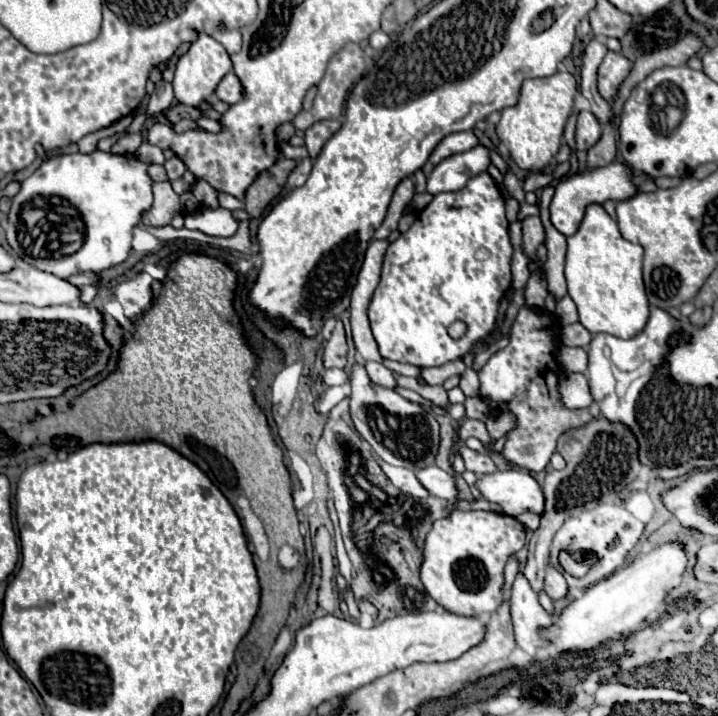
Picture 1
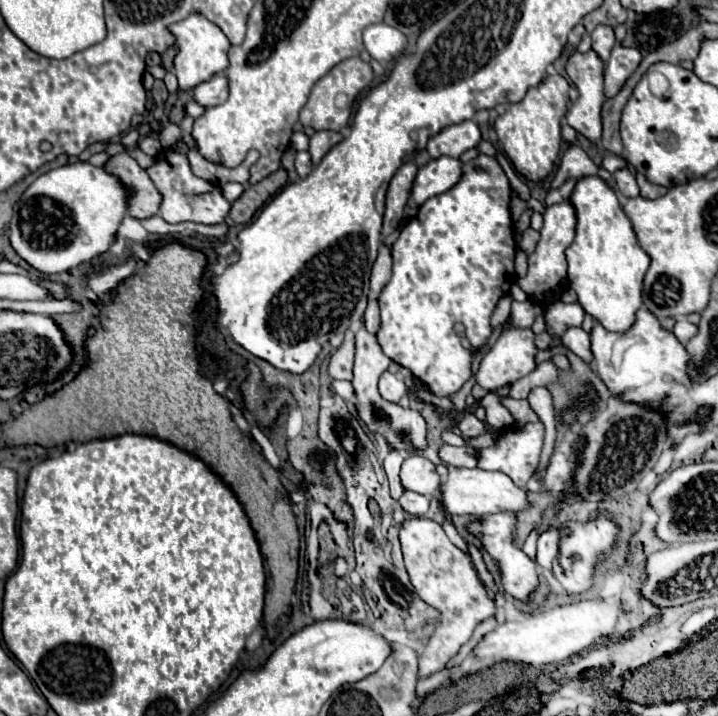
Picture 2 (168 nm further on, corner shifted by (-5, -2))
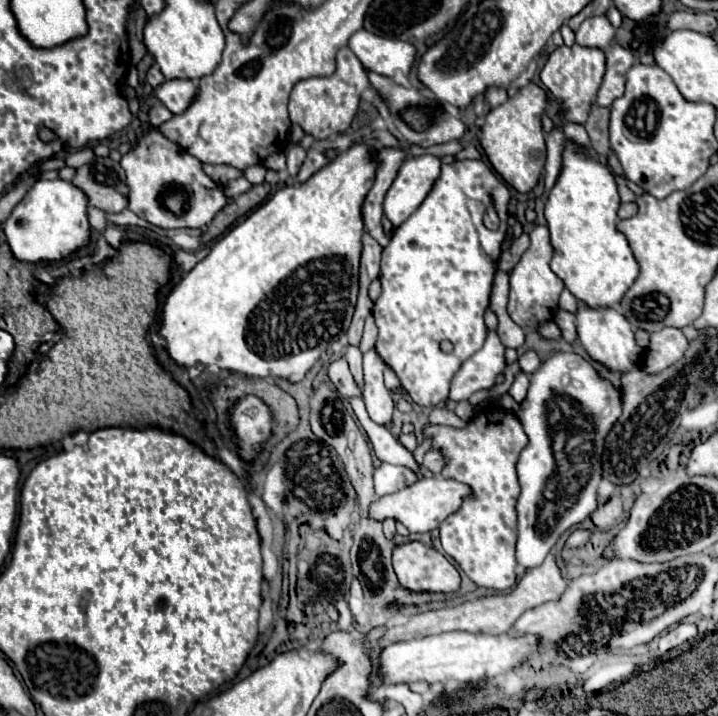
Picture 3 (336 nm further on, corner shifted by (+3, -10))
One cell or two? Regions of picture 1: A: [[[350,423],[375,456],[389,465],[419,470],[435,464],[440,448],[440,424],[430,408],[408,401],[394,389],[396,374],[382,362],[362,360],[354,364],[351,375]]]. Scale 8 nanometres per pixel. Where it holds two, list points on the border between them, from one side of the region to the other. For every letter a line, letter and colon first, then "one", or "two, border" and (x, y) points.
A: two, border (361, 361), (364, 371), (374, 382), (393, 390)

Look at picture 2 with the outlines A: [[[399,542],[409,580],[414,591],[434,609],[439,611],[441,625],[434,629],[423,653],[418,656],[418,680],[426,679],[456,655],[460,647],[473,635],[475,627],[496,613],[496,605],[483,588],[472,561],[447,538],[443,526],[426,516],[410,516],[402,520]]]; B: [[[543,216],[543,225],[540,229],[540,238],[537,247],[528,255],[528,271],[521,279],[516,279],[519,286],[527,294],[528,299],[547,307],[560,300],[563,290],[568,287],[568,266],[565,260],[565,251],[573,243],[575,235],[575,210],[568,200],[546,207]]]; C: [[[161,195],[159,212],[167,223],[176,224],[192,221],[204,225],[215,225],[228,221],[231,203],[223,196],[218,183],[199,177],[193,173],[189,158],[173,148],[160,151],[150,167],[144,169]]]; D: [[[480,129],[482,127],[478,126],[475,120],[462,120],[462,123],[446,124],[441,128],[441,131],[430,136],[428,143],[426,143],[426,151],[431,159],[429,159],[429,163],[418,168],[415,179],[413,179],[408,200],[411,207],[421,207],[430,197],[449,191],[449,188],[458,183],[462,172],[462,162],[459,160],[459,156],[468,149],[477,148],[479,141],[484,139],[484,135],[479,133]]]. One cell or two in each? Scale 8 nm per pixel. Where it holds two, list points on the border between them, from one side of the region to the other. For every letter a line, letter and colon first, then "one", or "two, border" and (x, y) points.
A: one
B: one
C: one
D: two, border (431, 158), (441, 154), (458, 158)

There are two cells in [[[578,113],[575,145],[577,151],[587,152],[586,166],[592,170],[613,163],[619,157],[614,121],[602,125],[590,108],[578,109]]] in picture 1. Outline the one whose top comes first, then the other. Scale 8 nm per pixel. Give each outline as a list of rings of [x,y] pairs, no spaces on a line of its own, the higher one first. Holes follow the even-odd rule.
[[[586,108],[586,111],[578,109],[578,113],[578,122],[575,129],[575,145],[577,151],[587,152],[602,137],[603,125],[596,120],[596,116],[591,113],[590,108]]]
[[[614,121],[602,126],[602,137],[594,147],[588,149],[586,166],[592,169],[605,167],[618,159],[618,135],[614,131]]]

